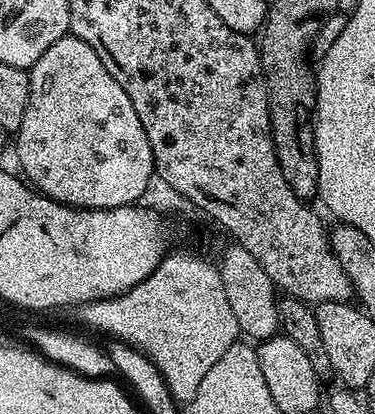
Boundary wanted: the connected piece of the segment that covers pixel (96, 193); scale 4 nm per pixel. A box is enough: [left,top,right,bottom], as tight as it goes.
[16,36,155,210]

